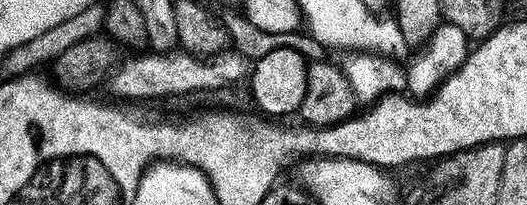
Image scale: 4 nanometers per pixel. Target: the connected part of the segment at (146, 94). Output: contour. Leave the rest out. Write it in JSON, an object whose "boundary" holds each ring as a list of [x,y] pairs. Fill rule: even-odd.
{"boundary":[[[220,49],[212,56],[204,58],[184,50],[174,50],[169,53],[146,52],[147,54],[143,56],[122,61],[123,68],[118,67],[108,77],[109,90],[113,95],[127,100],[151,100],[173,94],[189,94],[227,86],[240,77],[242,79],[247,72],[247,64],[245,68],[242,56],[231,49]]]}

